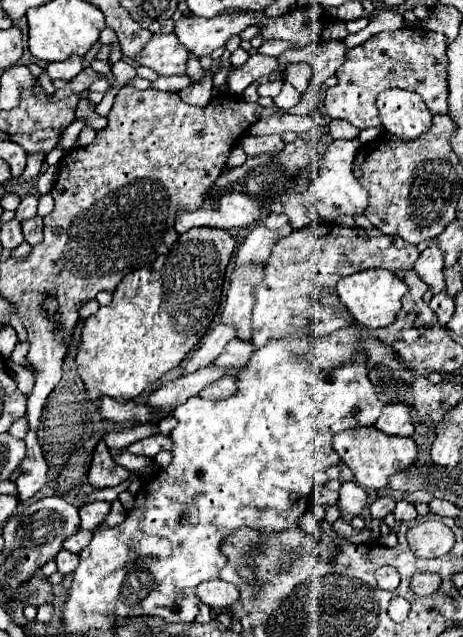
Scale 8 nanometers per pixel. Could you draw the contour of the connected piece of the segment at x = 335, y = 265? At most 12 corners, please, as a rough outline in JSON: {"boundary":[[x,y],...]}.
{"boundary":[[316,221],[274,245],[254,287],[254,345],[348,327],[340,277],[412,269],[416,245]]}

